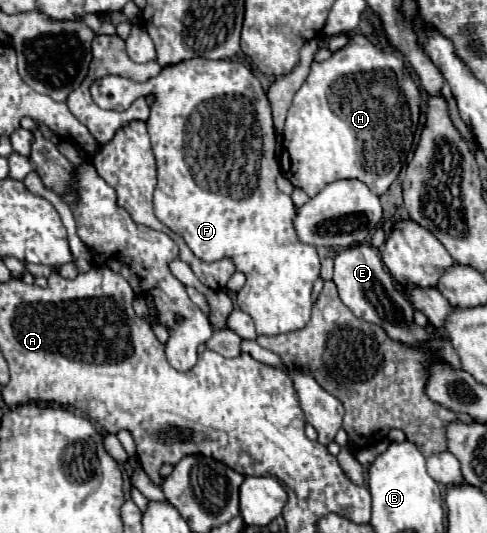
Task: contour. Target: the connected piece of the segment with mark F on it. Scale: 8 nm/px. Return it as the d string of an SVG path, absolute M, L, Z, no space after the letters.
M191 58L185 62L177 62L177 66L165 66L157 76L145 80L145 82L135 82L129 78L121 76L103 76L93 82L91 86L91 96L101 106L107 110L127 110L133 100L139 94L153 94L155 102L151 106L151 116L147 120L147 130L151 138L151 148L155 154L155 164L157 164L157 188L155 188L155 216L175 234L179 234L187 246L193 250L193 254L205 262L213 262L213 256L231 256L237 270L241 270L247 276L245 286L239 290L237 304L243 312L247 312L257 328L257 334L263 336L277 336L285 332L295 332L301 330L309 318L311 318L311 286L319 278L319 256L313 246L305 246L303 242L297 242L297 232L293 226L293 218L297 214L291 198L287 194L281 194L275 186L275 178L279 174L279 166L275 162L275 132L273 132L273 120L271 120L271 106L267 100L267 94L259 82L259 78L243 64L243 62L231 62L231 60L207 60L207 58Z

